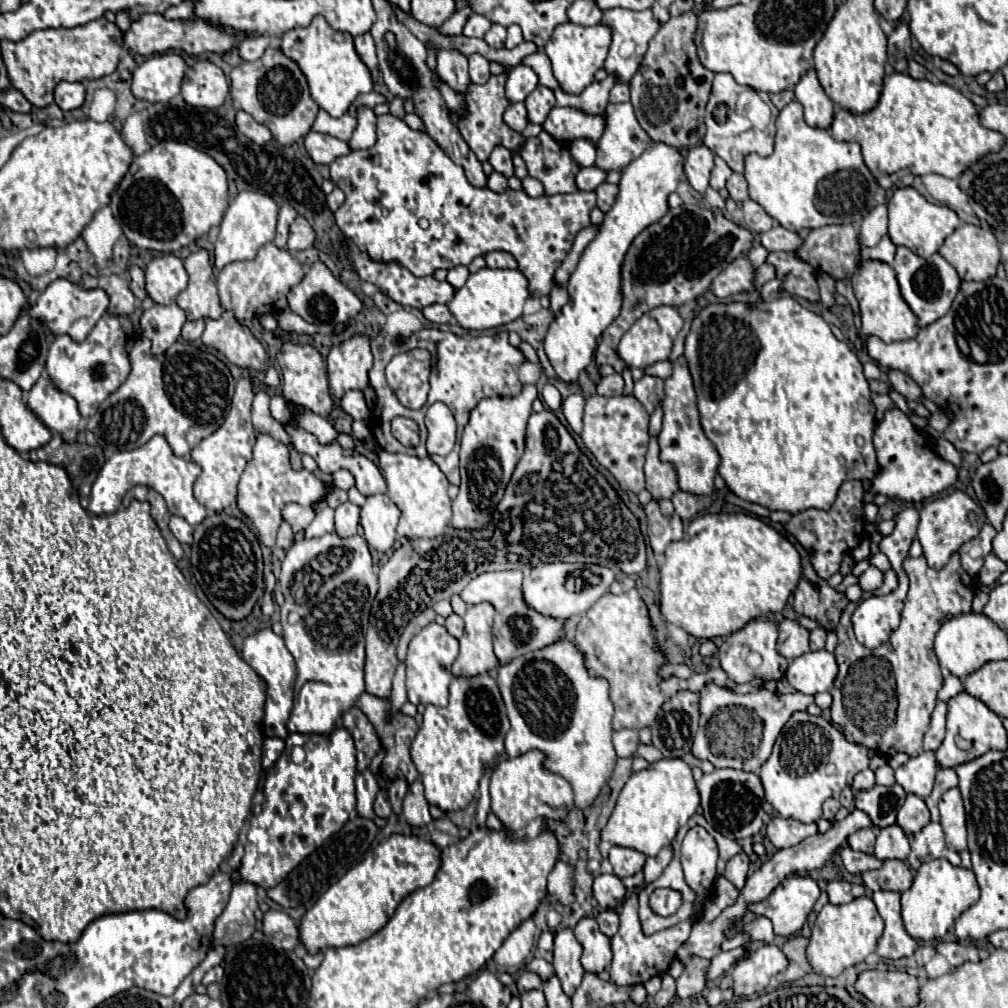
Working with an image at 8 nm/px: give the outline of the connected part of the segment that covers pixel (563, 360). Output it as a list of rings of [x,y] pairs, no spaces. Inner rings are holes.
[[[653,143],[651,149],[647,149],[639,159],[631,161],[631,165],[623,171],[617,199],[605,213],[605,221],[601,223],[597,237],[583,251],[579,265],[567,285],[569,301],[563,305],[545,337],[545,353],[561,381],[575,383],[579,379],[581,371],[585,371],[595,359],[601,333],[619,317],[623,303],[621,267],[625,255],[633,239],[667,213],[667,197],[677,189],[683,163],[685,157],[679,149],[665,143]]]

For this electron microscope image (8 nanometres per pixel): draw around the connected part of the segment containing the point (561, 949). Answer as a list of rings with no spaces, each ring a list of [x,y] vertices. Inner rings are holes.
[[[559,929],[555,933],[553,967],[567,995],[573,995],[573,991],[581,985],[581,979],[585,973],[581,965],[581,953],[583,953],[583,947],[577,943],[573,929]]]

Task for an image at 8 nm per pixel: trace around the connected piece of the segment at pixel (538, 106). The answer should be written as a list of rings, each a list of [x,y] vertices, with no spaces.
[[[539,85],[533,93],[527,95],[525,99],[525,107],[527,107],[527,117],[531,123],[545,123],[545,119],[549,117],[549,111],[555,107],[555,95],[551,89]]]

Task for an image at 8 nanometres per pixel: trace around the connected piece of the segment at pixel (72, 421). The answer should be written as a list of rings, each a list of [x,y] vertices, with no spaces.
[[[43,373],[27,393],[31,411],[51,429],[63,435],[65,441],[75,441],[81,425],[81,415],[75,397],[59,391],[53,381]]]

